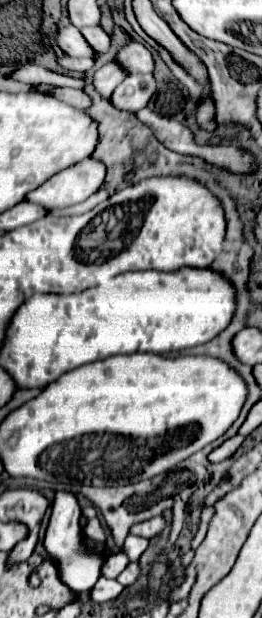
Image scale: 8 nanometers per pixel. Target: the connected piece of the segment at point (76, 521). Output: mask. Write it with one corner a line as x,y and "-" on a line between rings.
56,492
52,502
52,516
46,528
46,550
50,556
58,560
60,580
74,592
88,592
96,580
100,578
100,566
104,556
98,552
88,552
82,548
82,528
80,528
80,506
74,494
70,492

